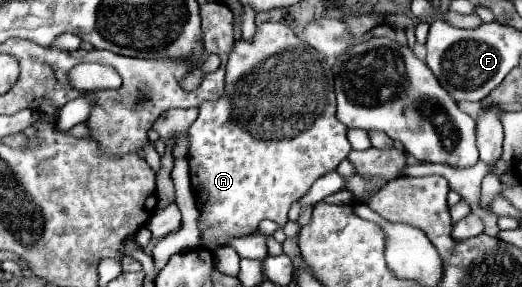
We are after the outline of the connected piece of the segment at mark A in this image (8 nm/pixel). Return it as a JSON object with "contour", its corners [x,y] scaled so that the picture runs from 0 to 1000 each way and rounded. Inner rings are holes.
{"contour":[[[511,77],[492,91],[481,146],[454,139],[435,216],[431,328],[416,355],[389,355],[362,453],[362,606],[385,739],[385,857],[404,864],[446,822],[473,822],[508,760],[542,787],[557,711],[580,690],[611,613],[642,592],[672,530],[661,460],[665,439],[642,411],[638,251],[630,223],[615,188],[607,202],[607,174],[584,160],[550,84]],[[492,446],[531,446],[531,481],[500,481]]]}

